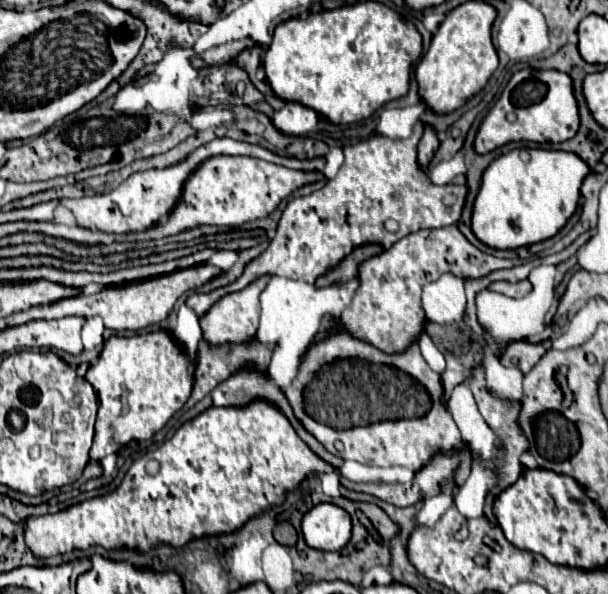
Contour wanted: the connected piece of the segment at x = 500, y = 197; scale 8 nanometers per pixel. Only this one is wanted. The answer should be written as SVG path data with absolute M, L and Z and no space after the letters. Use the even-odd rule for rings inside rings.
M520 149L496 157L496 161L492 161L492 165L488 165L488 169L482 175L482 183L474 199L470 223L474 235L492 249L518 249L524 245L546 241L554 237L576 211L580 199L580 185L588 175L590 167L576 153L568 153L568 151L528 149L526 153L528 153L526 159Z

